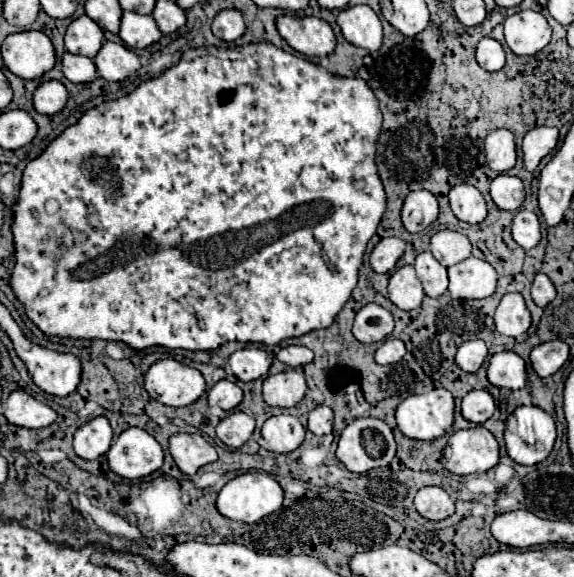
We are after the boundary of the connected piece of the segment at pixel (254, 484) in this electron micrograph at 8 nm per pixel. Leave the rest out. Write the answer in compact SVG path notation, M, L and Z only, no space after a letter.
M242 473L218 493L218 511L234 521L256 523L278 511L284 501L280 483L268 473Z

